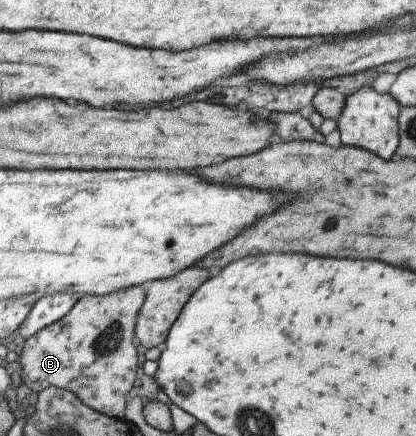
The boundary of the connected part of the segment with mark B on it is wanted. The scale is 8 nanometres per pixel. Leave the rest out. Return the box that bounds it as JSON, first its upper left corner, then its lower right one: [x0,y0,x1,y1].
[19,286,145,420]

